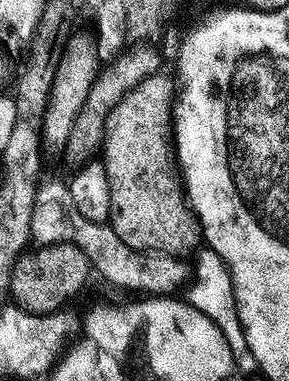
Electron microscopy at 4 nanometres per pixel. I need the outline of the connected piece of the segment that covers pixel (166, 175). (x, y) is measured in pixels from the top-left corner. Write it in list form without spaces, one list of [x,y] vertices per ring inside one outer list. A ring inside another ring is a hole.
[[[156,72],[141,84],[137,84],[112,108],[107,117],[101,160],[107,169],[109,180],[109,224],[113,232],[117,232],[117,236],[121,236],[125,244],[129,244],[129,248],[187,256],[187,253],[190,255],[200,245],[201,223],[196,211],[187,207],[189,198],[185,193],[184,183],[183,186],[179,183],[179,174],[175,171],[177,162],[169,149],[173,138],[173,86],[161,75],[162,73]]]

